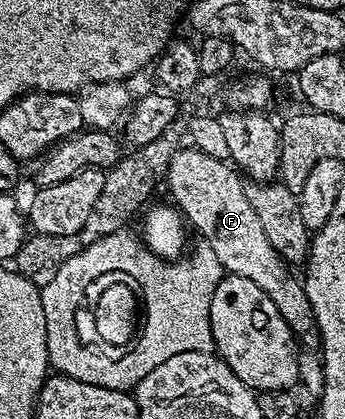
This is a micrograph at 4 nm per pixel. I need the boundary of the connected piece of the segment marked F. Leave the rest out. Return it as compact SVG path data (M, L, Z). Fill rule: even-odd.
M181 146L170 158L167 188L172 195L171 203L191 227L193 224L200 231L199 239L218 254L225 273L250 278L278 306L278 314L290 326L293 337L305 349L315 349L320 343L320 333L316 331L310 298L306 298L303 283L288 273L289 265L266 240L265 231L244 193L241 173L228 160L210 158L197 148Z

